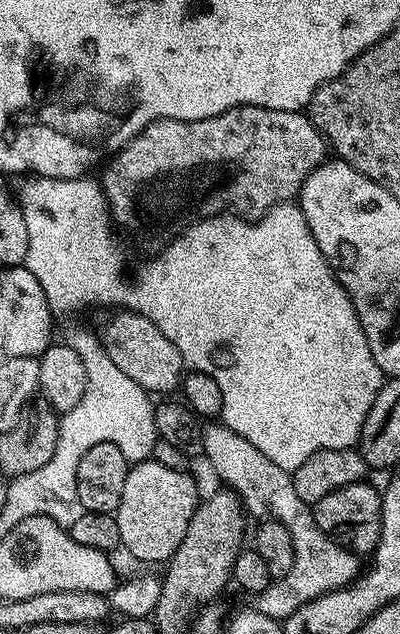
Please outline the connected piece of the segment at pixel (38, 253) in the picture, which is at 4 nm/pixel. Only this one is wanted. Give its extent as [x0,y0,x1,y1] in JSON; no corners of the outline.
[16,176,384,474]

